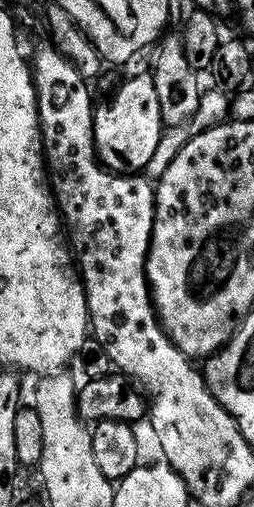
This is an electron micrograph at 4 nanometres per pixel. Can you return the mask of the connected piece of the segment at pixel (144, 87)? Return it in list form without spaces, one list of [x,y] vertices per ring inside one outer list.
[[[148,75],[126,81],[105,108],[96,108],[96,152],[101,164],[117,174],[143,173],[157,153],[165,129],[162,102],[158,100],[155,79]]]

